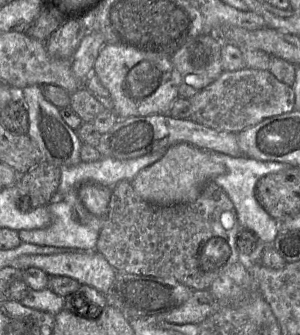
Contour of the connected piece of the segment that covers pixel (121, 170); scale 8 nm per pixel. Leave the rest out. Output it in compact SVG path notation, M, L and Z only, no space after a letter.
M162 149L132 159L102 156L97 161L81 161L73 166L60 167L61 178L57 198L63 198L68 192L85 183L93 182L113 187L122 180L132 181L142 169L161 159L166 151L167 149Z

